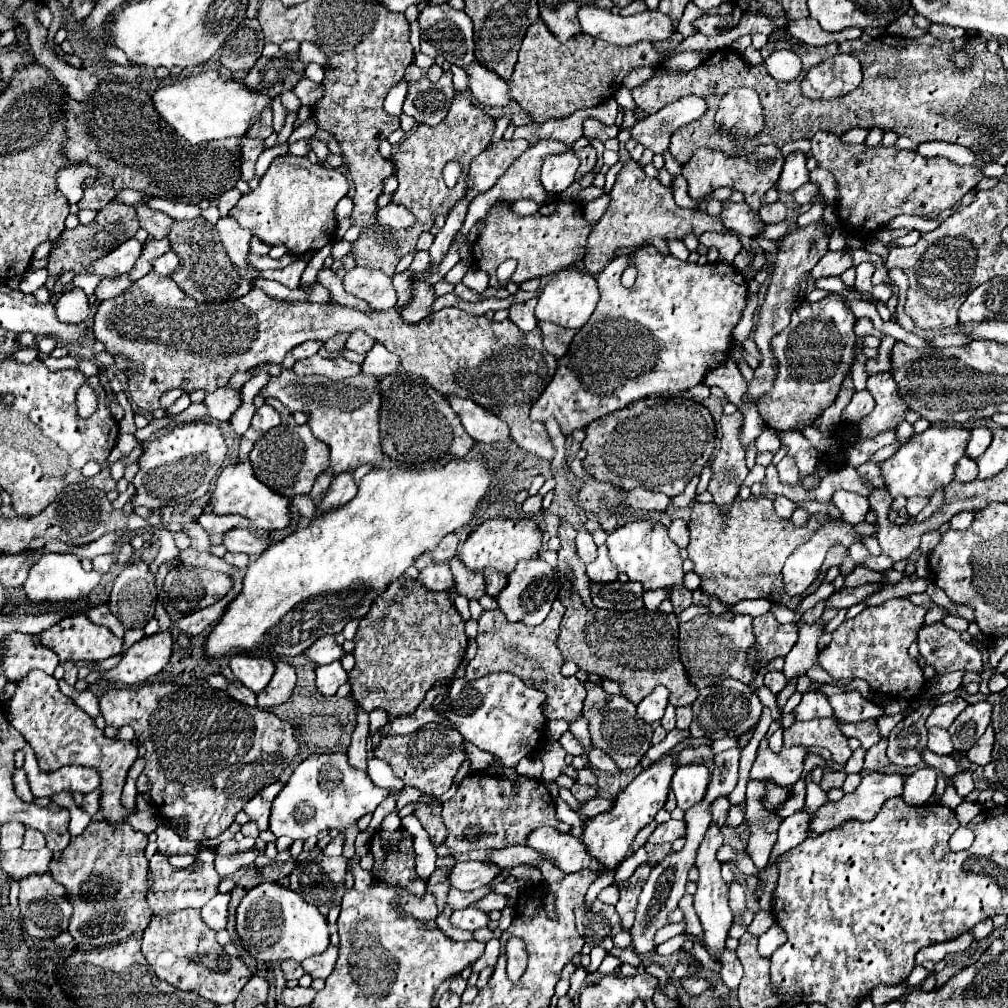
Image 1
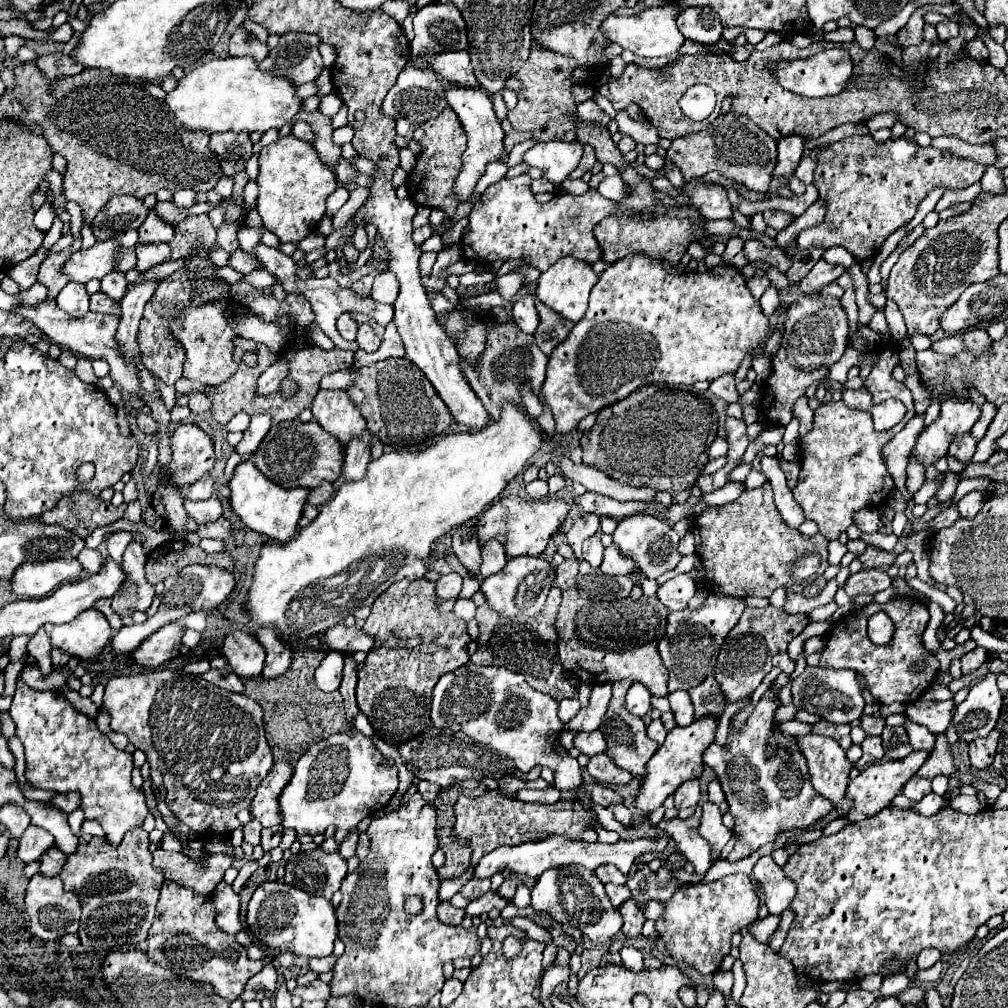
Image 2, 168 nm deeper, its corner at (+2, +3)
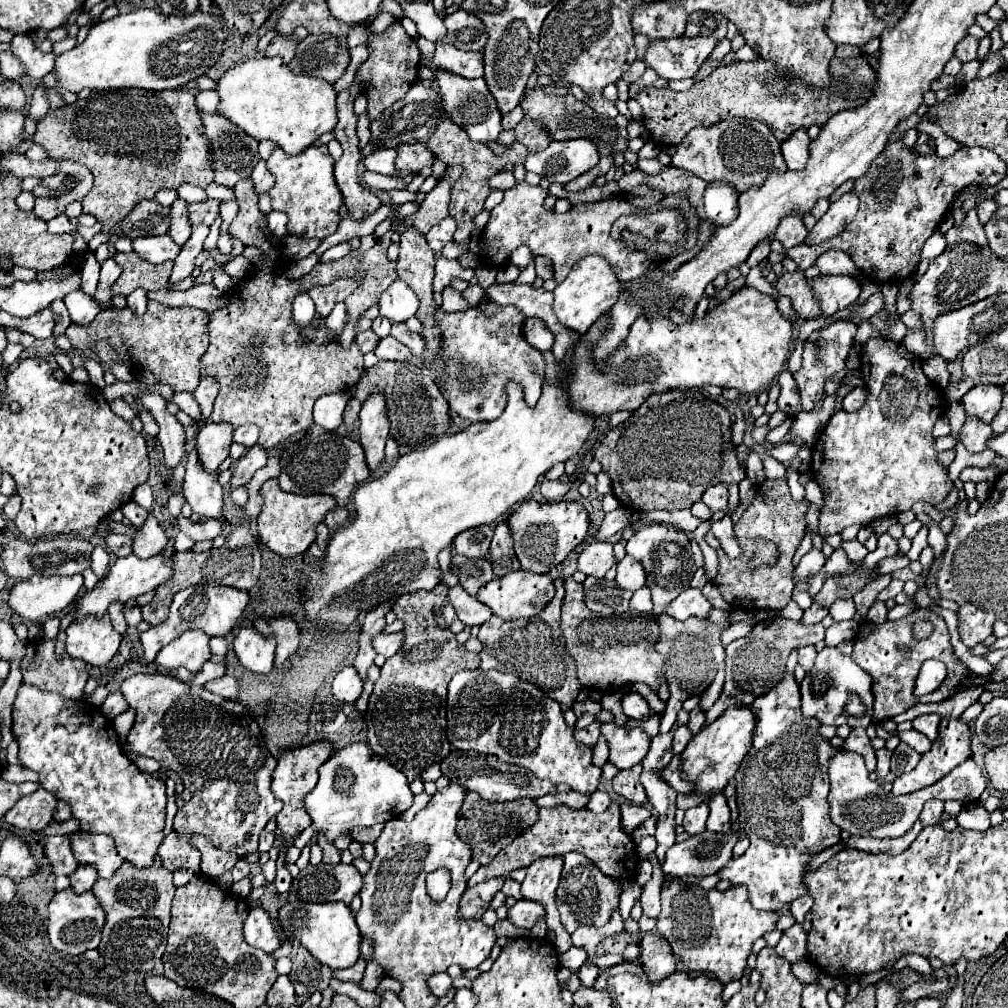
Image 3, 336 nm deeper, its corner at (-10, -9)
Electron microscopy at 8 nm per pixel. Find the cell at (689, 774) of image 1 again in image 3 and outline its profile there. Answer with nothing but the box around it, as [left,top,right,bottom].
[682,803,708,835]

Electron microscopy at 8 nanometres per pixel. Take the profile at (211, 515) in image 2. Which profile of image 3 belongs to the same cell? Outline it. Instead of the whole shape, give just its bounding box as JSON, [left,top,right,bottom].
[184,449,222,519]

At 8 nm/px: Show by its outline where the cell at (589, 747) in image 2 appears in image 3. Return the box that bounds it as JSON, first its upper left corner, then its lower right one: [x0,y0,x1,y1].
[600,723,650,769]

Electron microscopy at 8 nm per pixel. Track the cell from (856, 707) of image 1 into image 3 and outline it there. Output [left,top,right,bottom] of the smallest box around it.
[800,647,872,729]

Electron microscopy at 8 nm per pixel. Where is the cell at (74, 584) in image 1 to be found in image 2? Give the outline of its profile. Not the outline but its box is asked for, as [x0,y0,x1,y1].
[12,557,84,599]

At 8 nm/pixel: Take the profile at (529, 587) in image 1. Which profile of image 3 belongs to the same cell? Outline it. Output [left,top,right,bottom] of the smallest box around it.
[478,571,554,621]

